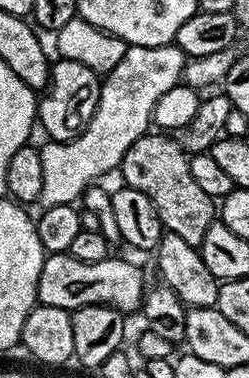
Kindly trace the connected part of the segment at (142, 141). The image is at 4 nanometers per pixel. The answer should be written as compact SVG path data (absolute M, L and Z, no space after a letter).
M147 132L126 152L118 167L124 173L123 185L142 192L154 204L161 227L174 236L182 236L186 244L197 248L206 240L210 224L217 221L218 206L206 192L202 192L192 171L189 151L164 132Z

